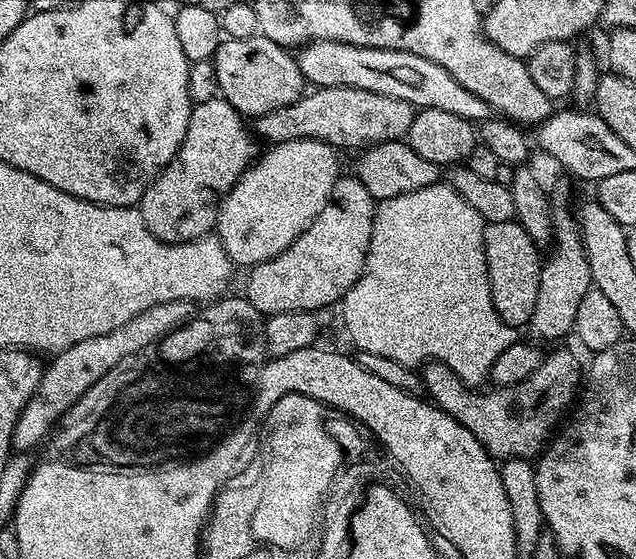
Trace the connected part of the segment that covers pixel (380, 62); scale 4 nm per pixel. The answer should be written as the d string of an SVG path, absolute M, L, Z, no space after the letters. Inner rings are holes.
M313 40L311 44L303 45L294 57L305 81L317 88L350 86L358 90L374 90L374 94L402 98L402 102L410 102L417 110L437 108L473 122L490 120L494 116L494 109L482 102L478 94L470 94L470 90L466 90L466 86L462 86L462 82L458 82L454 74L442 70L438 62L430 62L430 58L422 58L406 50L367 48L333 40Z

